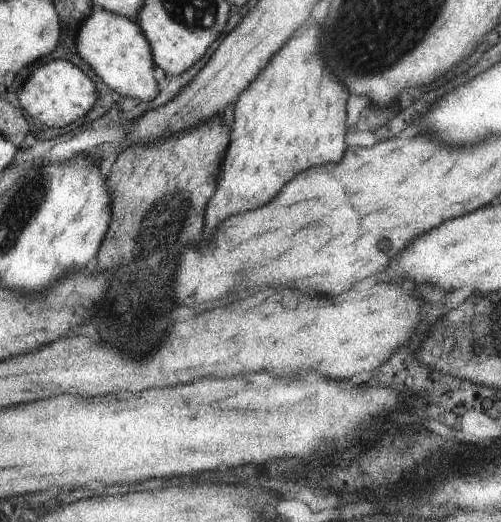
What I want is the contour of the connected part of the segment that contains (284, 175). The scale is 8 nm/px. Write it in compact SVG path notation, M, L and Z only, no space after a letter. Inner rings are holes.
M311 21L311 27L297 39L291 39L261 71L261 75L249 85L249 89L241 95L239 103L235 105L235 125L231 129L231 145L225 157L223 175L217 185L217 195L209 203L209 215L205 217L205 233L213 237L213 233L221 227L225 219L237 215L241 211L251 211L267 205L281 189L287 185L297 171L305 171L313 165L321 163L339 163L349 149L347 145L347 99L349 91L329 73L323 65L319 55L319 37L321 27Z

